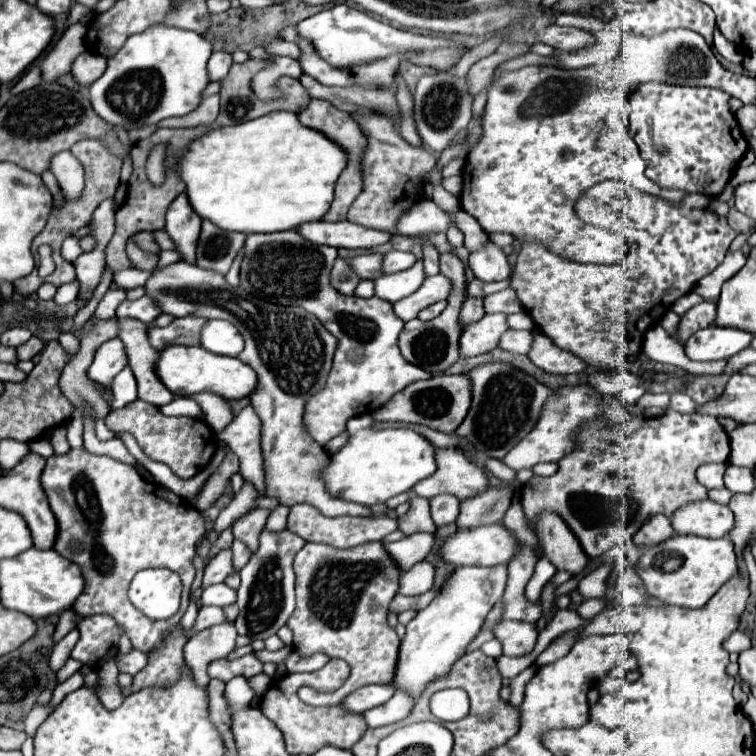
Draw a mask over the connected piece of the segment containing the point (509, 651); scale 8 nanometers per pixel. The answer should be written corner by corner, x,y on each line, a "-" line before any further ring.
499,621
493,629
493,635
503,645
503,653
509,657
527,655
537,643
537,629
533,623

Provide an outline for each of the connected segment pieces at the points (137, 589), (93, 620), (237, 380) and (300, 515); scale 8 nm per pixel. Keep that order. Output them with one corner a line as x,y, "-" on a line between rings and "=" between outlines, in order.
143,569
131,581
129,591
131,603
147,617
167,619
179,609
181,579
169,569
=
91,615
77,621
81,633
71,657
83,665
97,669
101,663
118,652
120,630
117,622
109,615
=
171,345
161,351
157,361
157,375
165,383
165,387
175,395
191,395
191,393
215,393
221,395
225,401
239,401
249,397
257,389
257,375
255,371
237,357
215,355
205,351
203,347
183,347
=
297,505
291,507
289,519
287,519
287,529
291,529
293,533
297,533
299,537
303,537
305,541
317,541
317,543
327,543
333,547
355,547
355,545
363,545
369,541
381,541
385,535
393,533
397,529
397,519
389,519
389,517
325,517
321,515
315,507
309,505

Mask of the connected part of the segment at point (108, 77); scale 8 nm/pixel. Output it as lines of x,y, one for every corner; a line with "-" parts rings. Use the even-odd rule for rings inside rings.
161,23
145,29
139,35
131,35
121,51
107,59
105,73
89,87
89,99
93,103
93,109
113,127
125,129
157,125
165,117
187,115
201,103
203,91
209,85
207,61
211,53
213,45
203,35
-
123,79
133,79
141,83
141,91
135,99
133,111
119,111
109,101
109,95
115,95
115,89

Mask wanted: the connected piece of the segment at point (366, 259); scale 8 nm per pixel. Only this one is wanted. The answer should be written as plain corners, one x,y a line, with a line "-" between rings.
367,253
367,255
357,255
349,259
349,265
353,265
353,271
359,275
359,279
371,279
375,281
381,277
381,255
377,253

